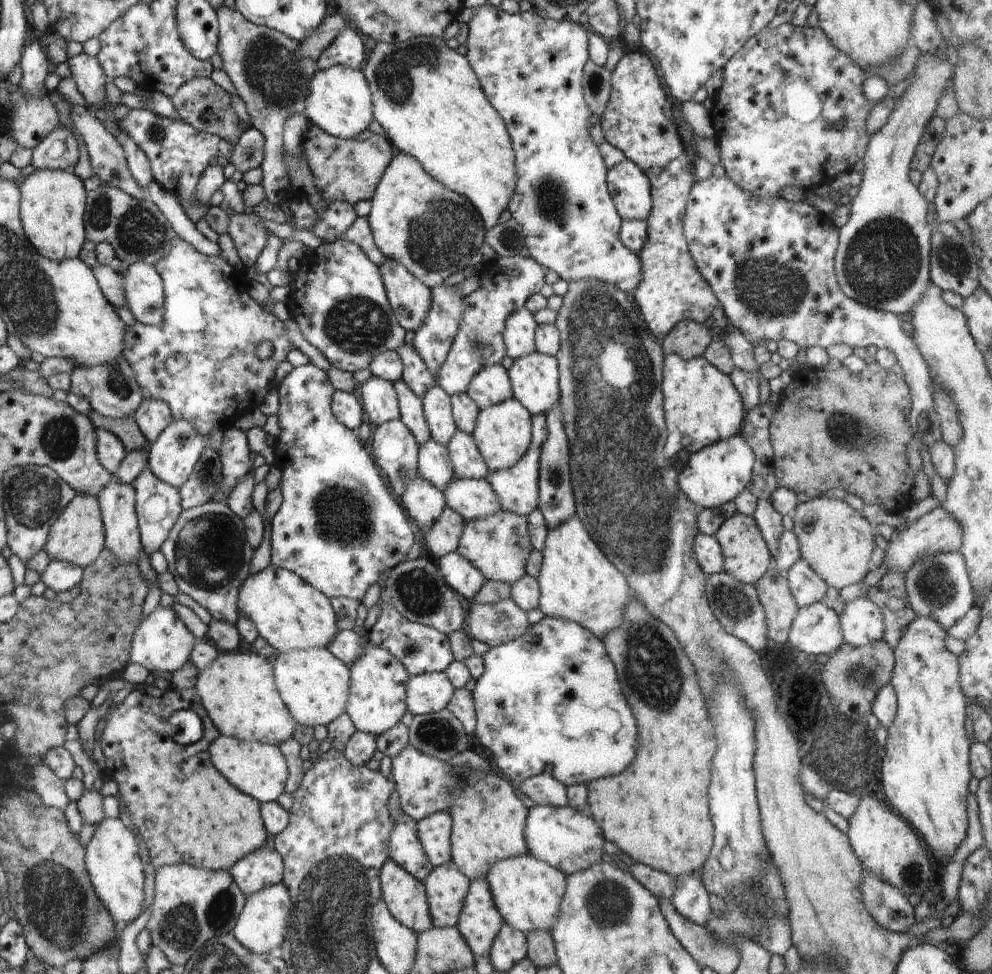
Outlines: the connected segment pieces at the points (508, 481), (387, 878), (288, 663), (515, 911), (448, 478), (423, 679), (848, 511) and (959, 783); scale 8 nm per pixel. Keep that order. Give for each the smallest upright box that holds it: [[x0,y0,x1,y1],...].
[[485,414,547,517],[380,859,433,934],[271,647,351,726],[484,853,566,933],[417,436,455,492],[405,671,454,715],[793,497,875,591],[882,617,970,862]]

